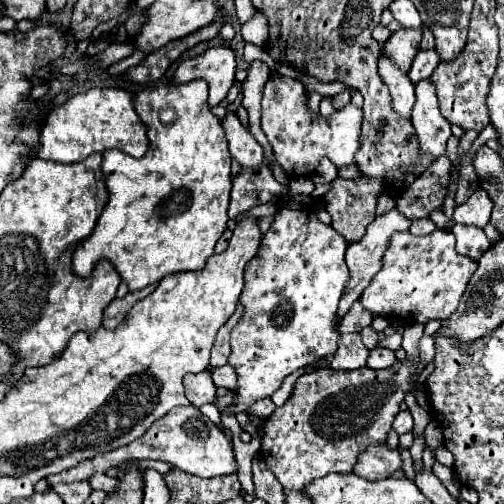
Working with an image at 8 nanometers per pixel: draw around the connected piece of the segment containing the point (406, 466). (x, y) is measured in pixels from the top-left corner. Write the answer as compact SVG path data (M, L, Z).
M400 446L397 448L401 454L401 458L403 460L403 471L405 476L409 479L413 479L415 476L415 471L413 467L413 460L408 450L401 448Z

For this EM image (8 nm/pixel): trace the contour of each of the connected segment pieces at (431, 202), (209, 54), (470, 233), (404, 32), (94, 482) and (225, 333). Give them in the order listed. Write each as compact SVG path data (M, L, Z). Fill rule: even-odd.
M439 156L429 170L417 178L411 186L407 186L397 198L397 210L409 220L427 218L433 210L437 210L447 194L449 184L449 158Z
M227 46L207 48L197 58L183 60L175 72L173 82L185 84L193 78L205 78L209 84L209 104L217 106L235 82L235 52Z
M455 224L451 228L451 232L455 234L457 238L457 246L455 250L459 254L465 254L469 256L471 260L479 260L483 256L483 252L489 250L489 238L485 236L485 232L477 226L465 226L465 224Z
M401 28L391 34L391 38L383 44L383 54L391 58L403 72L411 68L411 62L415 54L419 52L419 42L421 42L421 28Z
M93 474L87 478L89 486L91 488L97 488L97 490L105 490L105 492L111 492L113 486L117 486L117 480L115 478L109 478L105 474Z
M239 304L237 310L235 310L235 314L229 318L229 322L219 330L217 340L215 340L215 344L213 344L213 350L211 350L209 368L217 368L217 366L227 364L227 358L229 358L229 352L231 352L231 348L229 348L229 334L231 334L231 330L233 330L235 322L239 322L239 314L241 314L241 312L243 312L243 306Z

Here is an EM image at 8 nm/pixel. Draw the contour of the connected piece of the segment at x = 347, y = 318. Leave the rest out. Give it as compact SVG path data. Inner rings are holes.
M359 300L351 306L351 310L341 319L341 324L339 324L339 328L341 328L339 332L341 332L341 334L361 332L365 326L371 325L373 314L367 312L367 310L361 306ZM357 310L361 310L361 312L357 312Z

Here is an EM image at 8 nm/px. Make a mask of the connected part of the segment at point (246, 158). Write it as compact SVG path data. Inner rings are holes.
M229 114L221 124L227 134L231 156L245 168L259 168L259 164L263 164L263 148L251 136L251 132L243 128L239 118L235 114Z

